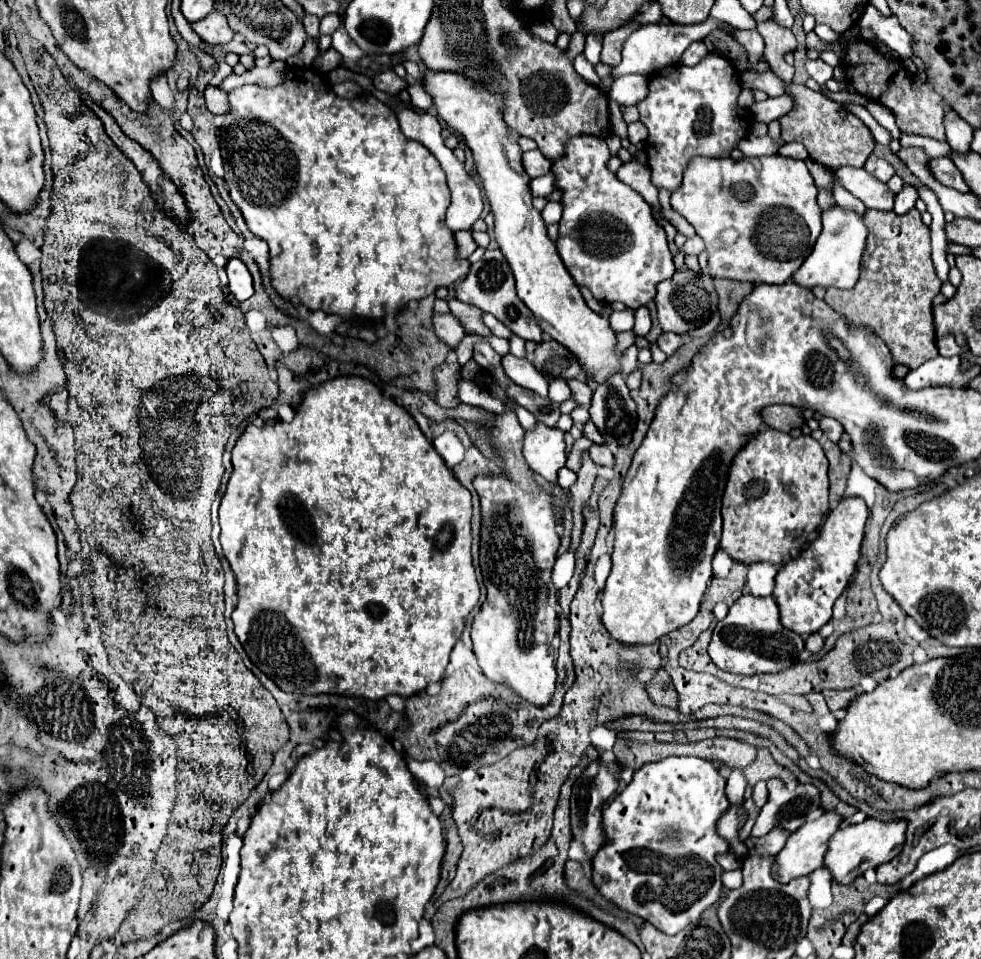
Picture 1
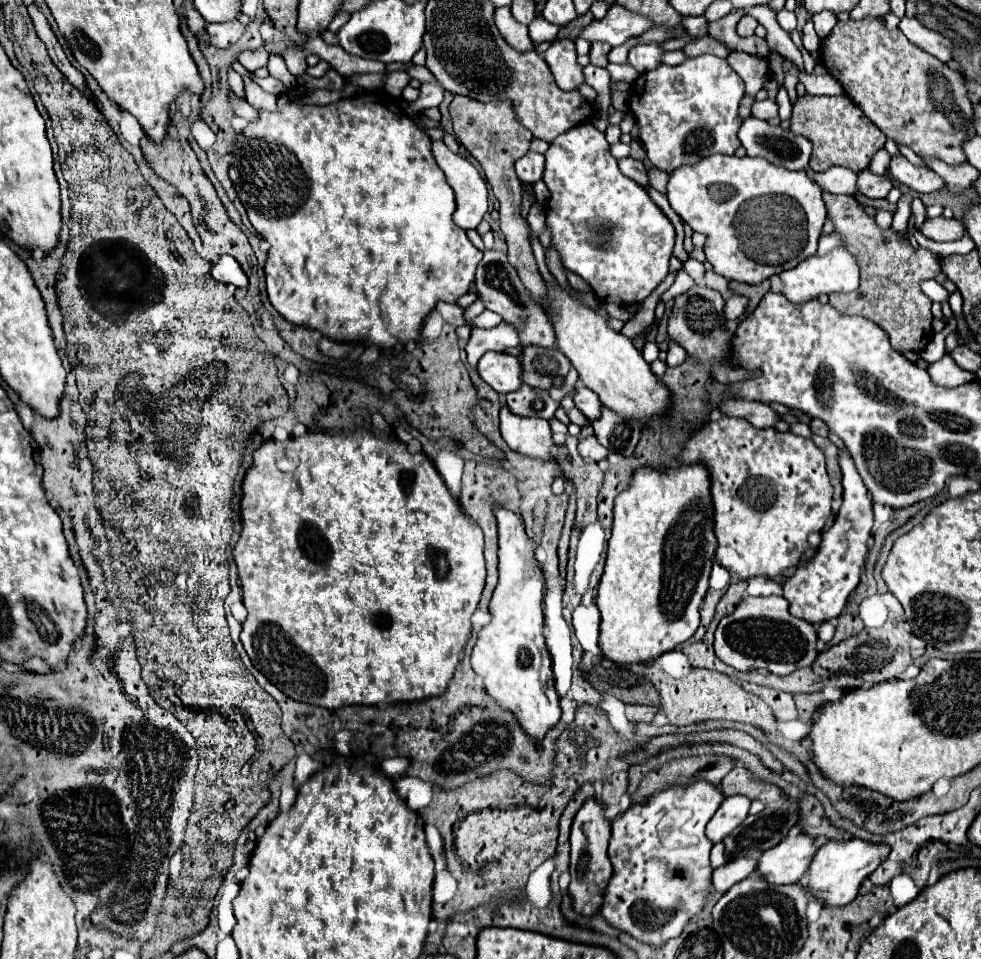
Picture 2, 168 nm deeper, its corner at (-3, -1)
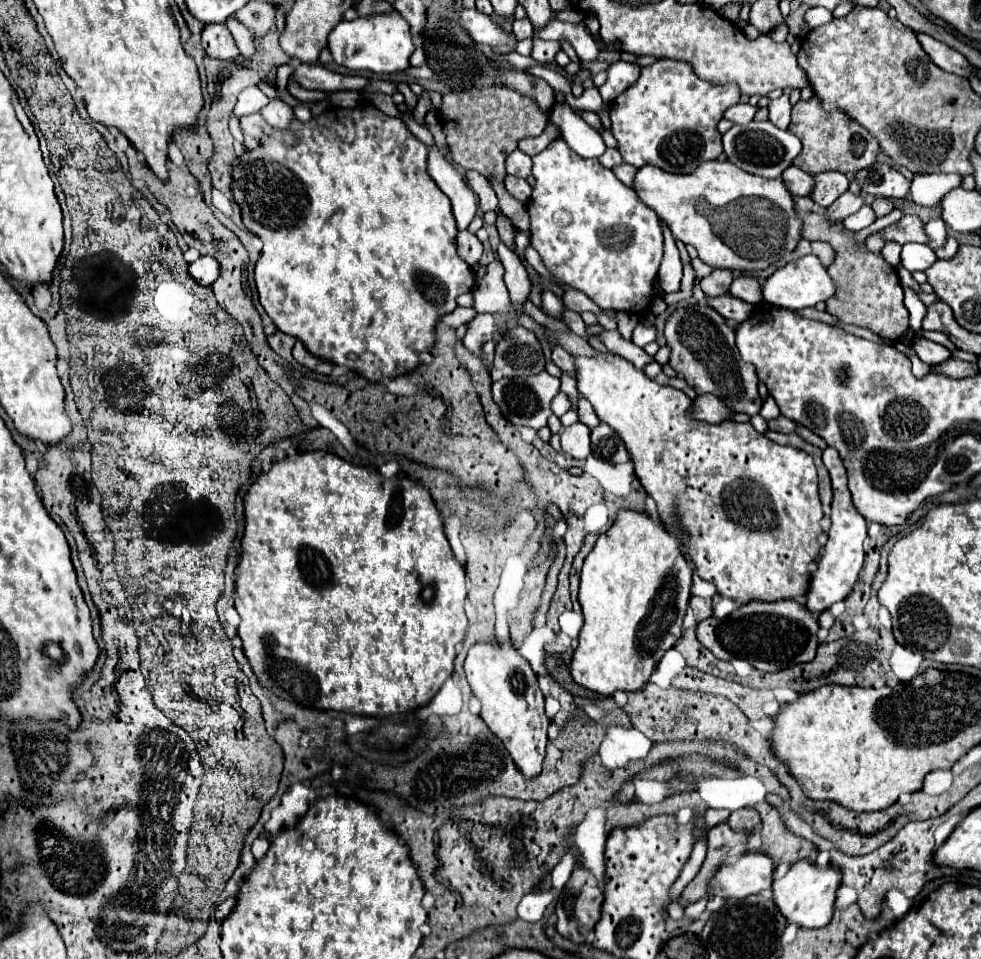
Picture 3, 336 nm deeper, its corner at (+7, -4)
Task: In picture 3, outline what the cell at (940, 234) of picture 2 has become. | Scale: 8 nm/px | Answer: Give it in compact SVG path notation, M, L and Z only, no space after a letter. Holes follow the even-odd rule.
M904 216L898 224L892 224L890 228L882 230L882 236L886 236L886 240L894 240L898 244L906 244L906 242L928 244L930 242L924 222L918 216Z

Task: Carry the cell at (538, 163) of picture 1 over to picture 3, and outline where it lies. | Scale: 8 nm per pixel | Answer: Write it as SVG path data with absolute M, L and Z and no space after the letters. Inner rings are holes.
M514 150L506 160L506 172L512 176L518 176L518 178L528 178L530 168L532 168L532 160L522 150Z

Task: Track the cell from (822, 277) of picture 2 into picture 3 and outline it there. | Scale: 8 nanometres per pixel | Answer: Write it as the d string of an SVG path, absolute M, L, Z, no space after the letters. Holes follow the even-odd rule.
M808 254L808 256L802 256L802 258L794 260L794 262L788 262L784 268L776 270L764 282L762 294L764 294L764 300L768 304L772 304L772 306L788 308L788 310L802 310L802 308L816 306L818 302L824 302L830 296L834 296L836 294L836 284L830 278L826 266L820 262L820 258L814 256L814 254Z

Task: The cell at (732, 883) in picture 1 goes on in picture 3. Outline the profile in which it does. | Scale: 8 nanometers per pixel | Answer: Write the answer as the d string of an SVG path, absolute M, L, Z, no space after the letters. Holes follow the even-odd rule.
M700 898L698 902L694 902L694 904L690 904L690 906L686 908L686 916L688 916L690 920L700 918L702 910L706 910L706 904L708 904L708 898Z

